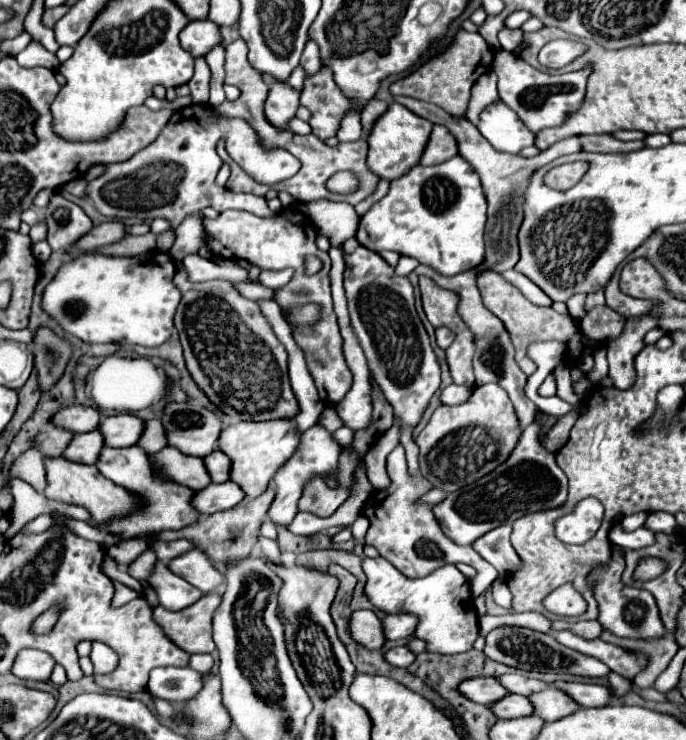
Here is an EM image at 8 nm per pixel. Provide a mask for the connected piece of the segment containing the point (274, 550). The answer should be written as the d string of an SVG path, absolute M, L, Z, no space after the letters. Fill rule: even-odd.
M258 536L258 550L260 550L266 558L270 558L274 564L280 564L280 550L278 550L276 540Z

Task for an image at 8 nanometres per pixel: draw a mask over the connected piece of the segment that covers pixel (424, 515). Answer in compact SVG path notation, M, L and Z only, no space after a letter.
M398 444L388 454L386 464L388 464L388 476L392 482L384 492L376 492L366 502L366 508L364 508L364 514L370 518L366 544L374 546L384 560L388 560L394 568L398 568L404 576L410 576L410 578L428 576L428 572L434 572L444 564L458 564L458 562L470 564L478 572L478 584L472 584L472 594L480 596L482 592L486 592L492 586L492 582L500 578L498 570L492 564L488 564L472 546L458 546L452 540L448 540L440 530L440 524L434 518L428 504L422 504L422 506L414 504L414 500L420 498L430 488L428 488L428 480L424 480L422 476L416 476L416 478L408 476L402 444Z

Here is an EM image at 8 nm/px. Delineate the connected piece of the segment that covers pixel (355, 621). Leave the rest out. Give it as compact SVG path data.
M356 610L348 622L350 638L364 646L366 650L378 650L384 644L384 634L380 628L380 620L372 610Z

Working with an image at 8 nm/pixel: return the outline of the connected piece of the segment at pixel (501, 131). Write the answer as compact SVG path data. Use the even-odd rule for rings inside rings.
M498 102L498 104L492 104L488 106L482 114L480 114L480 124L478 124L478 130L480 134L486 136L486 140L500 152L506 152L506 154L520 154L522 148L530 146L534 142L534 134L528 132L524 128L524 124L520 124L520 120L516 120L516 114L504 104L504 102Z

